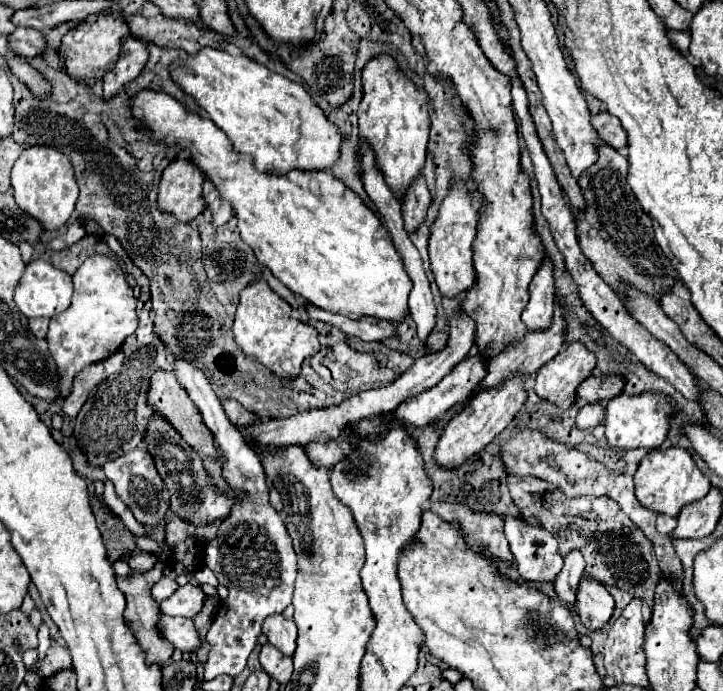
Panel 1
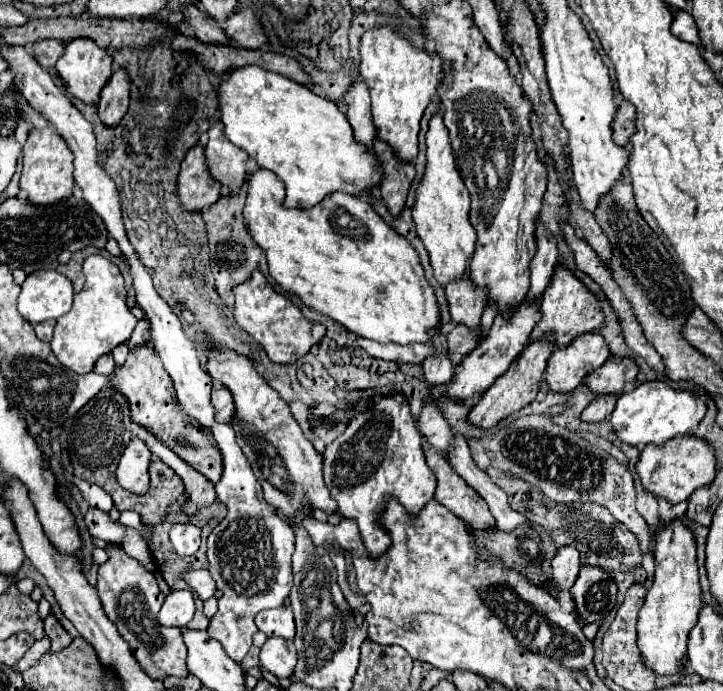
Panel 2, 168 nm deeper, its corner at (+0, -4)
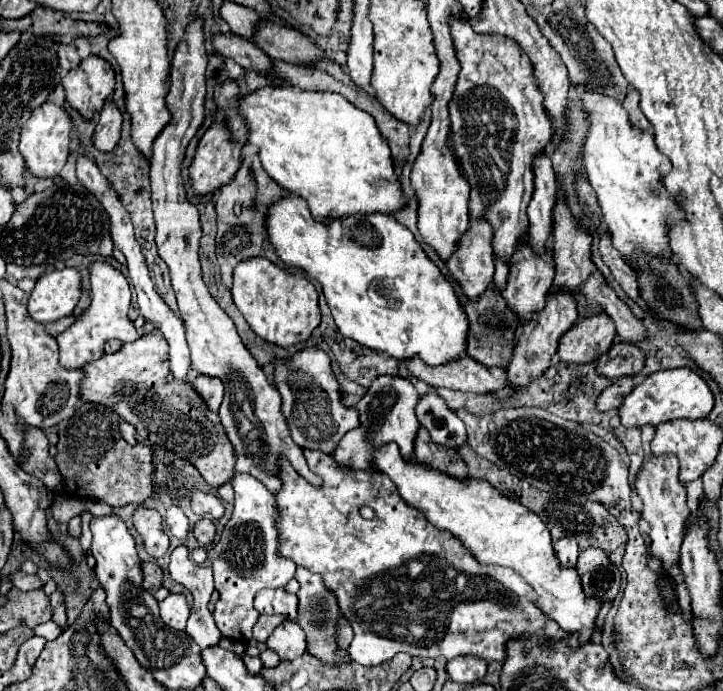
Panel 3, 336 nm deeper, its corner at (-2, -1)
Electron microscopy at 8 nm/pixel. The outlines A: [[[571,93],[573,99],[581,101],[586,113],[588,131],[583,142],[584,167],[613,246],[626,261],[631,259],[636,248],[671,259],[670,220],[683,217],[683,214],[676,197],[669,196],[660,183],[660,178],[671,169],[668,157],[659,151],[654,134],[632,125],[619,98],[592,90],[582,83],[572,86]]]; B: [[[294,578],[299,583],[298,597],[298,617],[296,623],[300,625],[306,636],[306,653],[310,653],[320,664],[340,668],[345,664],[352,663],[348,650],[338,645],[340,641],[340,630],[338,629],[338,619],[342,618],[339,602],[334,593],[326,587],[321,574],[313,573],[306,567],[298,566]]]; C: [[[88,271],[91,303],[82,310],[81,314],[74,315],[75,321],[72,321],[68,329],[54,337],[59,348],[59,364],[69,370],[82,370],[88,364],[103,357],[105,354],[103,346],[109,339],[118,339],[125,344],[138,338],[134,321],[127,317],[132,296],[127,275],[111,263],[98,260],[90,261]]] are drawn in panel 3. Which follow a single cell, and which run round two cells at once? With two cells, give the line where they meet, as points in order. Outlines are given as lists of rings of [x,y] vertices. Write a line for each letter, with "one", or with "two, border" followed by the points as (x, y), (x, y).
A: one
B: one
C: one

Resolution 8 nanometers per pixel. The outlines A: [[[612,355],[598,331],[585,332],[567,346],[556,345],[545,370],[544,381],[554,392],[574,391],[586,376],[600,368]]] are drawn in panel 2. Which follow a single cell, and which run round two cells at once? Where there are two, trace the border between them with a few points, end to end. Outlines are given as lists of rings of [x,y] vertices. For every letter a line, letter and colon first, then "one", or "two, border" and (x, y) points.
A: one

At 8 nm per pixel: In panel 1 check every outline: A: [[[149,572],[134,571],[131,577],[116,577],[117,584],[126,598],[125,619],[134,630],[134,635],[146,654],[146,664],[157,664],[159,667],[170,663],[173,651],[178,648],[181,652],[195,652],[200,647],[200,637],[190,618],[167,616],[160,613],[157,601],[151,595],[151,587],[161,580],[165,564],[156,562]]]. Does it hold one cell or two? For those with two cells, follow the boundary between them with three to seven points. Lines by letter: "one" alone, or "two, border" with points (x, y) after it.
A: two, border (160, 613), (157, 620), (157, 631), (176, 648)

